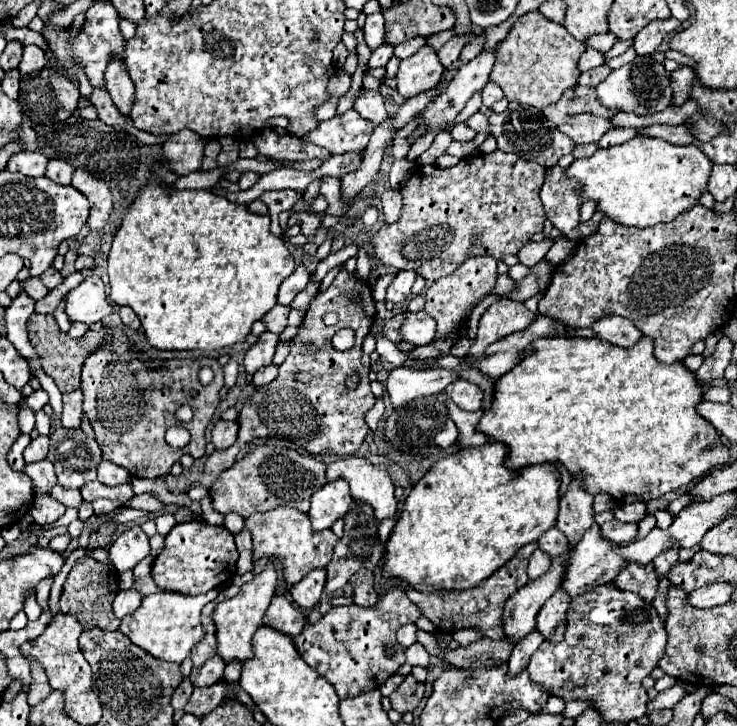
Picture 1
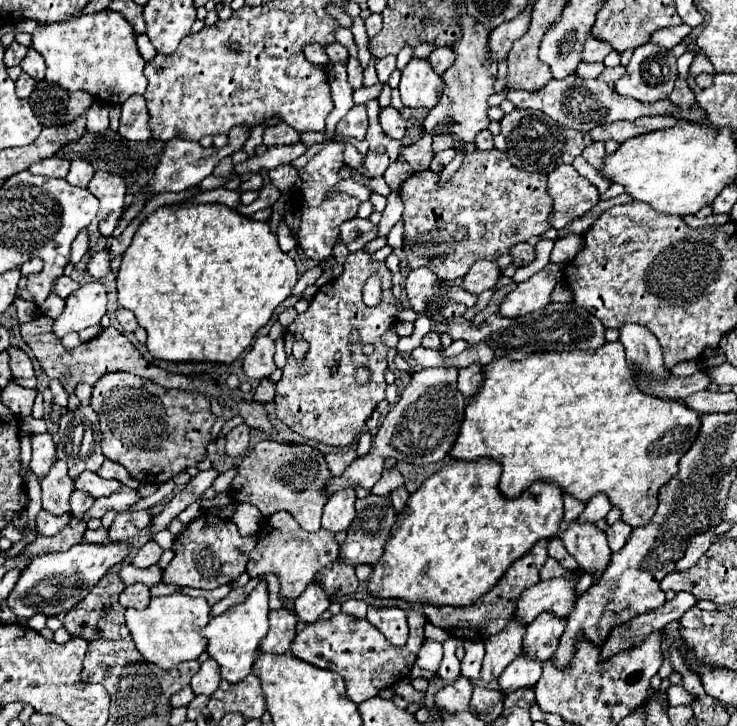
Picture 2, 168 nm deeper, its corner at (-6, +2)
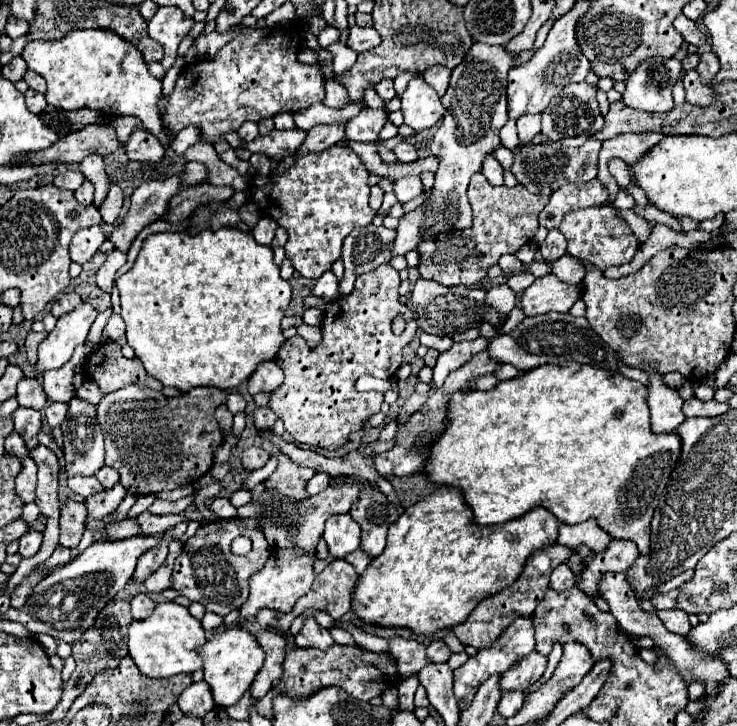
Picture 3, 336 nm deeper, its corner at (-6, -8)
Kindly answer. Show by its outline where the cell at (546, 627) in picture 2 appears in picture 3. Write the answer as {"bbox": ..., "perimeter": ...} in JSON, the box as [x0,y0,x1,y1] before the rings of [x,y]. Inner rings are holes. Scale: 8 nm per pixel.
{"bbox":[502,650,548,690],"perimeter":[[[536,650],[502,674],[502,690],[526,690],[538,682],[548,666],[548,658]]]}

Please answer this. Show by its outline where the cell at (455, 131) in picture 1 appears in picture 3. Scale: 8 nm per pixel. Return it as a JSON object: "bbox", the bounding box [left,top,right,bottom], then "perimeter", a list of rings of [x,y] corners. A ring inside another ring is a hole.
{"bbox":[482,154,502,186],"perimeter":[[[486,154],[484,162],[482,162],[482,174],[488,178],[488,182],[492,182],[494,186],[502,184],[502,166],[500,162],[494,158],[494,154]]]}

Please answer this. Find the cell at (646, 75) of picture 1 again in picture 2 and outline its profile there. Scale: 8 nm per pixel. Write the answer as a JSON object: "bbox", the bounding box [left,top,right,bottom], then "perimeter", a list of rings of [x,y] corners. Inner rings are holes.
{"bbox":[614,42,678,102],"perimeter":[[[648,42],[634,50],[626,74],[614,84],[614,90],[640,102],[656,102],[662,100],[662,78],[678,78],[676,56],[672,50]]]}

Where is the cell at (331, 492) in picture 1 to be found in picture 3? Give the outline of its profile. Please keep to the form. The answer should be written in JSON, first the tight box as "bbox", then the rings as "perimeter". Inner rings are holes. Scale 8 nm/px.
{"bbox":[324,514,360,558],"perimeter":[[[334,514],[326,520],[324,540],[334,558],[344,558],[360,546],[360,526],[350,514]]]}

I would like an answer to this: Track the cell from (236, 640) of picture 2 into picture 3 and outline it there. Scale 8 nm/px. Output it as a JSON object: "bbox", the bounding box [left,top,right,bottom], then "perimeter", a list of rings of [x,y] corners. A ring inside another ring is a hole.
{"bbox":[200,626,264,706],"perimeter":[[[230,626],[222,632],[216,632],[204,646],[200,646],[200,656],[204,658],[204,680],[212,688],[214,702],[218,706],[236,704],[242,694],[250,688],[256,672],[264,662],[264,650],[258,640],[242,626]]]}

